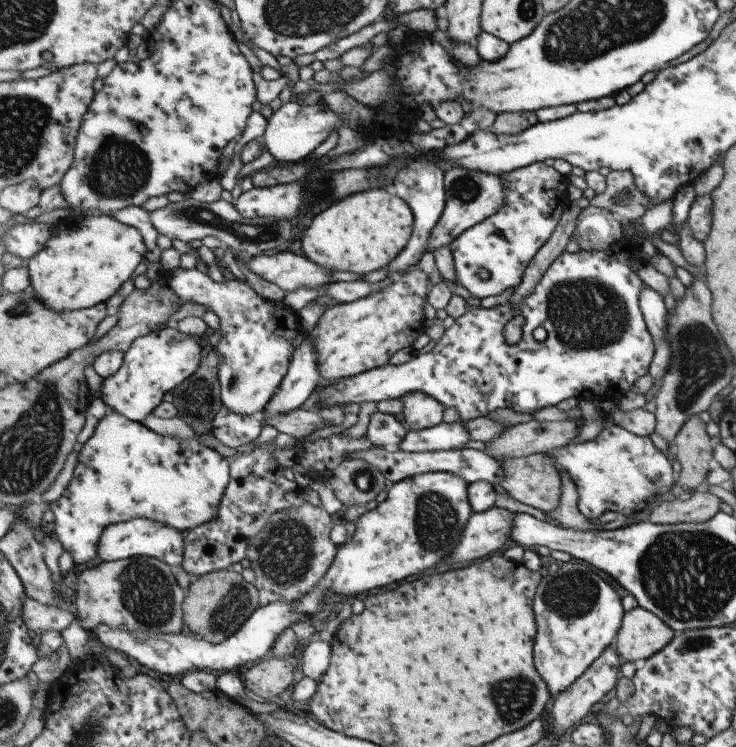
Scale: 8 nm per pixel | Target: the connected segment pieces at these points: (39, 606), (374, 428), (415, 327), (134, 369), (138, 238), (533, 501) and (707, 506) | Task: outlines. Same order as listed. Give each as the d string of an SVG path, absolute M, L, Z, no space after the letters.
M30 597L25 602L23 614L25 624L35 633L45 633L49 630L63 633L63 630L67 630L77 621L67 609L44 604Z
M377 411L368 424L367 438L373 446L391 452L399 451L409 429L401 424L394 415Z
M415 267L407 274L396 278L391 286L383 290L351 303L338 303L326 310L312 332L308 334L317 344L315 350L319 356L321 378L339 380L339 378L355 377L378 367L384 367L393 358L393 354L397 354L403 348L411 348L417 342L417 338L428 330L425 328L423 310L430 294L429 283L428 274Z
M176 325L151 332L143 336L125 353L123 368L103 382L104 404L112 406L116 412L125 414L134 422L141 423L159 406L163 396L172 392L200 371L204 358L201 346L189 334L183 334Z
M110 215L86 216L70 224L59 221L45 248L26 264L32 277L31 289L43 304L59 312L74 312L106 303L121 286L135 276L137 266L147 257L143 234Z
M533 454L524 458L499 458L503 462L505 478L501 486L512 498L543 512L553 512L561 502L561 472L553 464L552 454Z
M702 489L691 496L677 498L673 502L665 502L651 512L650 523L681 524L707 522L715 512L719 511L719 498Z

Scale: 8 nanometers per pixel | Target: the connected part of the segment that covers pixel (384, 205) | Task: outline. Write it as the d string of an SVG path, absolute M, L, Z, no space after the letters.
M385 188L355 192L353 196L336 201L313 217L301 239L302 250L319 268L369 274L373 270L387 269L391 260L405 251L413 236L415 221L408 202Z

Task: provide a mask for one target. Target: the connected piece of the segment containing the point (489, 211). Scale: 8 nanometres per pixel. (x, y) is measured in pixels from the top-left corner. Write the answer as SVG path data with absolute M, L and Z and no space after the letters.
M449 168L446 171L445 187L448 197L447 205L441 220L431 232L429 246L427 246L430 253L433 250L439 250L441 246L450 246L465 230L469 230L475 224L480 224L483 220L494 216L508 202L504 178L495 176L495 174L469 170L469 168Z

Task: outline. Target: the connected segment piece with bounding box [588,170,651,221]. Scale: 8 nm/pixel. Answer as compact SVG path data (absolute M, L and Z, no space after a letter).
M611 171L605 176L605 192L595 194L588 206L597 206L617 213L623 220L636 221L651 209L649 198L637 190L633 172Z

